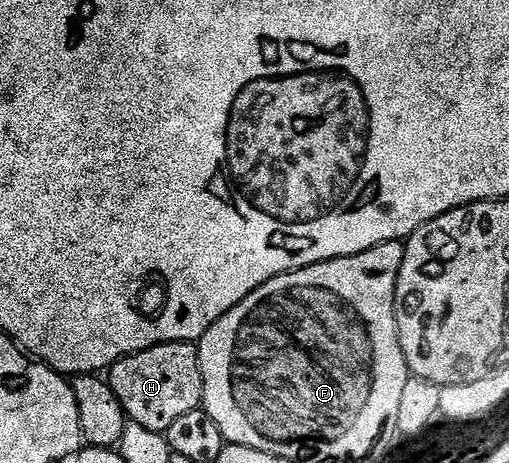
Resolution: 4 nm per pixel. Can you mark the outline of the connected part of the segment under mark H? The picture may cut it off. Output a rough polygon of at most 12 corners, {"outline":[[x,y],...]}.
{"outline":[[165,342],[110,367],[127,419],[165,435],[202,406],[198,347]]}

